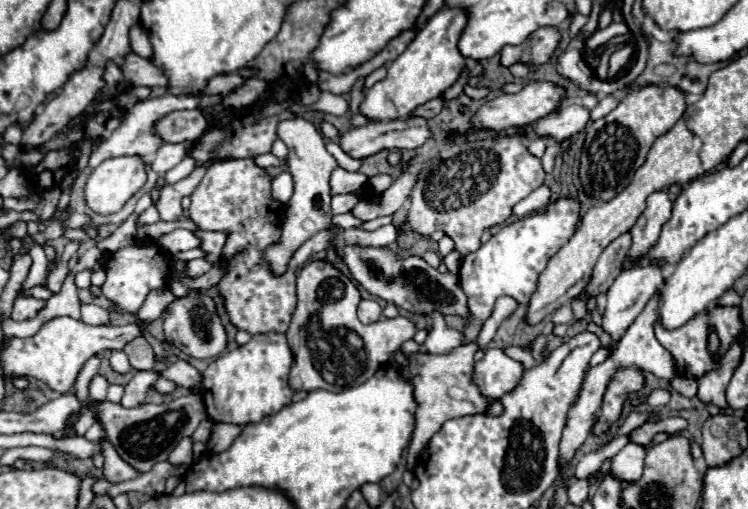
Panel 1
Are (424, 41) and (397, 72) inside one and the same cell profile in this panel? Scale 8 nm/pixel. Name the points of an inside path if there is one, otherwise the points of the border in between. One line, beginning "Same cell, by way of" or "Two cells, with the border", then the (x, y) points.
Same cell, by way of (416, 58), (396, 69)

